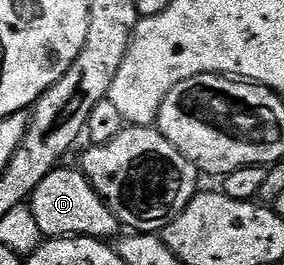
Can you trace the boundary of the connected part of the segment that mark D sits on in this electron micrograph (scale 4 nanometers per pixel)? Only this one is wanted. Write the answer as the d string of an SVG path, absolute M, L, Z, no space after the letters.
M59 166L53 168L36 186L36 190L30 195L28 201L30 212L36 218L36 226L40 226L43 237L46 238L70 238L76 236L92 236L95 238L117 237L120 225L112 210L96 194L96 190L86 181L86 175L77 167L66 168Z

